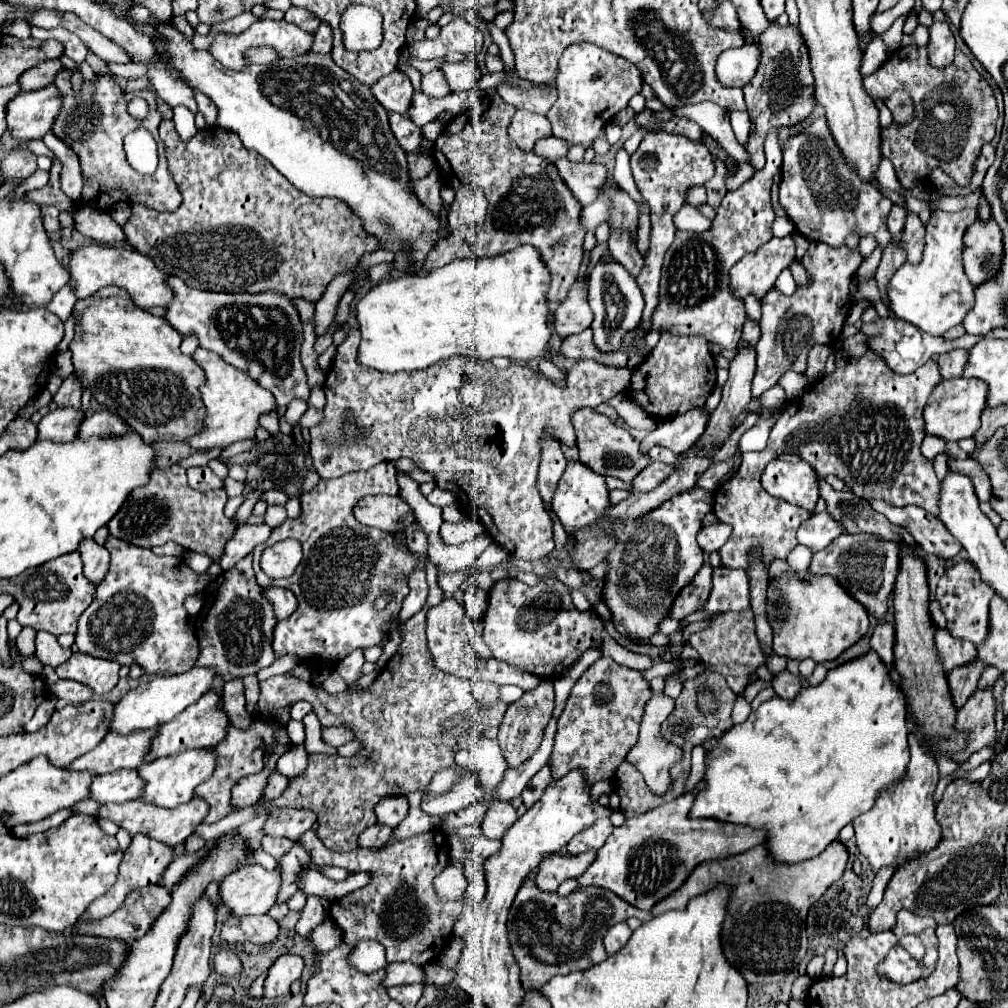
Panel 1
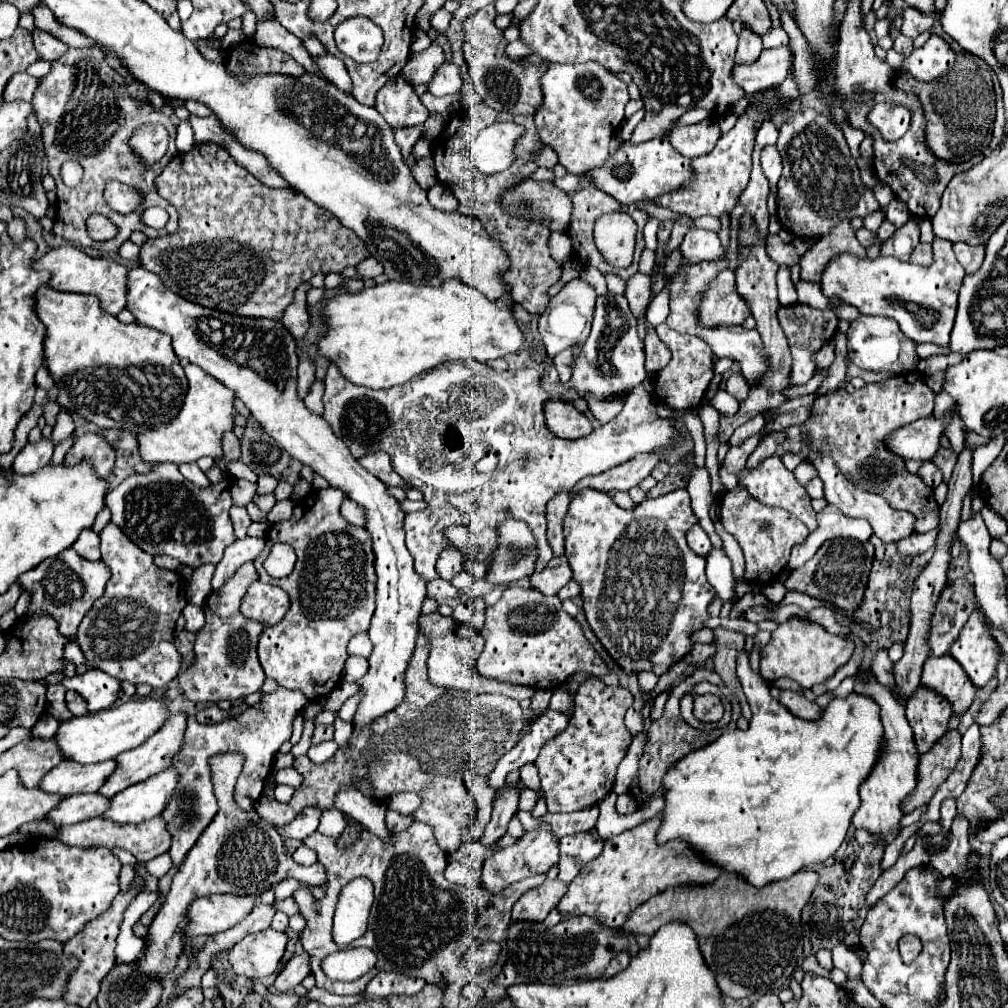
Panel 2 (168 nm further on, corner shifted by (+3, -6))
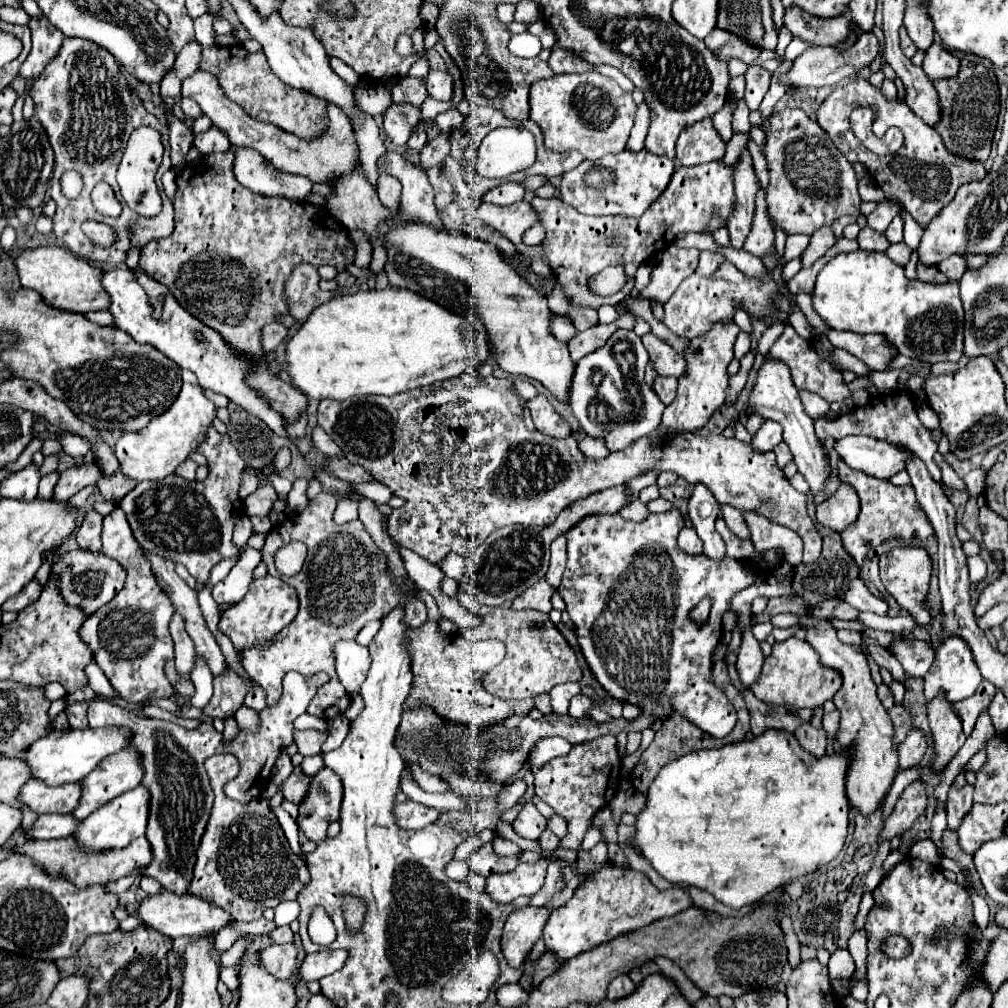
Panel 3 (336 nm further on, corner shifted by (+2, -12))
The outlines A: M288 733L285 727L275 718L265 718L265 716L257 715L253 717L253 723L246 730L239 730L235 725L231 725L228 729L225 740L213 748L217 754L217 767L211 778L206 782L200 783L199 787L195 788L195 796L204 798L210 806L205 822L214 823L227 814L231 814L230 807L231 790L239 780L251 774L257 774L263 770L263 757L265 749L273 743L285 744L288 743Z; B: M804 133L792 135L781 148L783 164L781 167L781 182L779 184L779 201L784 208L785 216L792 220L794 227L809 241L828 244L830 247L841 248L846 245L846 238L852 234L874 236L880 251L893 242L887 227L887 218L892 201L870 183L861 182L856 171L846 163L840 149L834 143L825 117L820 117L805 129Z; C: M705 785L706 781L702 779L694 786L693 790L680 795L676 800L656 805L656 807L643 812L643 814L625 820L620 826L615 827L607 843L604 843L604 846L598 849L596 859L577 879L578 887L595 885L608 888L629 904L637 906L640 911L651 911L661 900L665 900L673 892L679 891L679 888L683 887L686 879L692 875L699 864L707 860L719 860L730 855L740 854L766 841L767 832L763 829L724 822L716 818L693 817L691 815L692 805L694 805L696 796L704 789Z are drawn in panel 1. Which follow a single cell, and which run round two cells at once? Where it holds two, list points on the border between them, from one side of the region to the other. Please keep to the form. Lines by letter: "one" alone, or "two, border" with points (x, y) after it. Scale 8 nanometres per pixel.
A: one
B: one
C: one

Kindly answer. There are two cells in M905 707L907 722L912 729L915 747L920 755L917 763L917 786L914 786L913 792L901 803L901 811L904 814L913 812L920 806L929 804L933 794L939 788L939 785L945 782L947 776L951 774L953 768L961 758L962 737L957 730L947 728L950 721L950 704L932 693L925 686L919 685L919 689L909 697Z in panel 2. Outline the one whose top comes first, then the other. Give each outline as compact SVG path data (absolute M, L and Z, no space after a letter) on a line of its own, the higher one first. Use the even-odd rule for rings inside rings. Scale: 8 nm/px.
M919 685L906 703L906 718L917 753L925 754L946 735L951 716L950 704L923 685Z
M957 730L946 731L917 763L917 786L901 803L904 814L929 804L939 785L945 782L961 758L962 737Z

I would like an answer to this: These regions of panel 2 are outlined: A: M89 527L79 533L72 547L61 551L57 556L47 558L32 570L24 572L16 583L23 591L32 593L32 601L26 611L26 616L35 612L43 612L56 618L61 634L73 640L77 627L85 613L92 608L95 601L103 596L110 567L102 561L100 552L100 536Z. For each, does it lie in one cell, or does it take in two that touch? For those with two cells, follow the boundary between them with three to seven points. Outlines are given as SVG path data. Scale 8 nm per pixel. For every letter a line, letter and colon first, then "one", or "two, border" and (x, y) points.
A: two, border (72, 546), (85, 558), (101, 560)

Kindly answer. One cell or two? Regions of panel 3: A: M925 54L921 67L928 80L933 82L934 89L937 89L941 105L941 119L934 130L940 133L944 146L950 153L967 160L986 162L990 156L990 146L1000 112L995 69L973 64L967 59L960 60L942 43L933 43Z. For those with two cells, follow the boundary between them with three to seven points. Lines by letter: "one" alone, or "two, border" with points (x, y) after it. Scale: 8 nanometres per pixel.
A: two, border (960, 60), (956, 75), (937, 79), (933, 82)

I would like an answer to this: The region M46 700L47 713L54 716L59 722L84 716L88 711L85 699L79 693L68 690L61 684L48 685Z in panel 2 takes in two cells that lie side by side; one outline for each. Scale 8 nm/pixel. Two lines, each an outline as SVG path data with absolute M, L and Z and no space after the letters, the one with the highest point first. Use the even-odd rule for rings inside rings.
M51 684L47 687L46 700L47 700L47 713L54 716L59 722L64 722L74 718L67 708L65 695L67 689L61 684Z
M68 690L65 695L65 701L67 708L73 717L80 717L86 715L88 709L86 707L85 699L81 695L73 690Z

